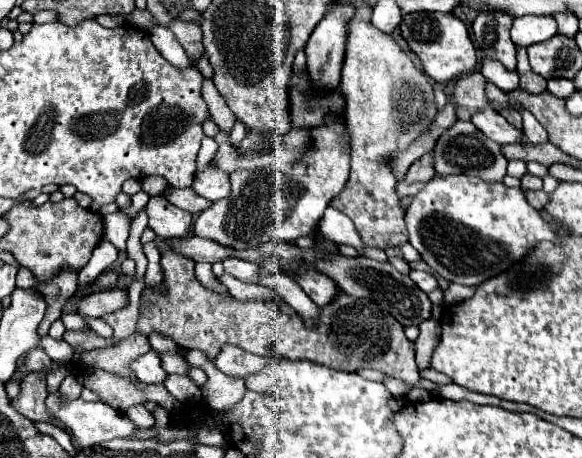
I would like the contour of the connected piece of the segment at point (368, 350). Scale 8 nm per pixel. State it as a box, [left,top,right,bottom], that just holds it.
[138,250,440,384]

